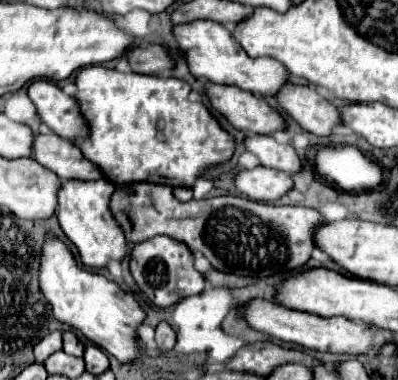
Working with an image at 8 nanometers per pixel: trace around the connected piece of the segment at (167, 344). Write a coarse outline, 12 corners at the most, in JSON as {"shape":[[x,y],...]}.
{"shape":[[161,322],[155,332],[161,352],[175,346],[175,330]]}

